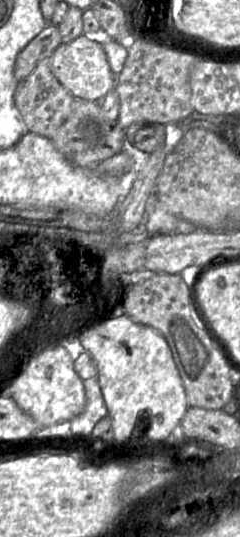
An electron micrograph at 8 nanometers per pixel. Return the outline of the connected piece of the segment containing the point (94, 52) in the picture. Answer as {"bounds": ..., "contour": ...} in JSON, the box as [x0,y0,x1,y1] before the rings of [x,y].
{"bounds":[50,33,118,101],"contour":[[[84,33],[71,42],[59,45],[50,58],[54,76],[74,98],[97,101],[116,86],[118,75],[111,71],[103,45],[88,39]]]}

